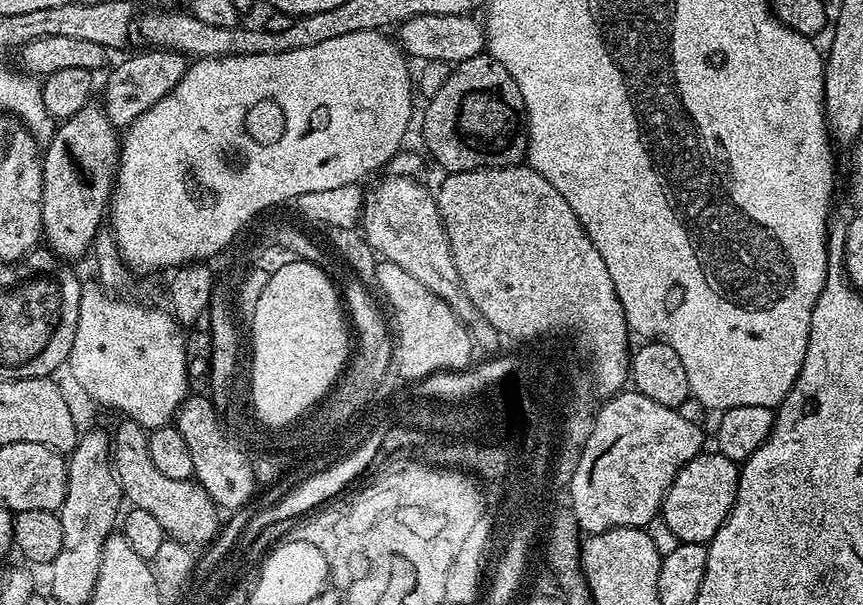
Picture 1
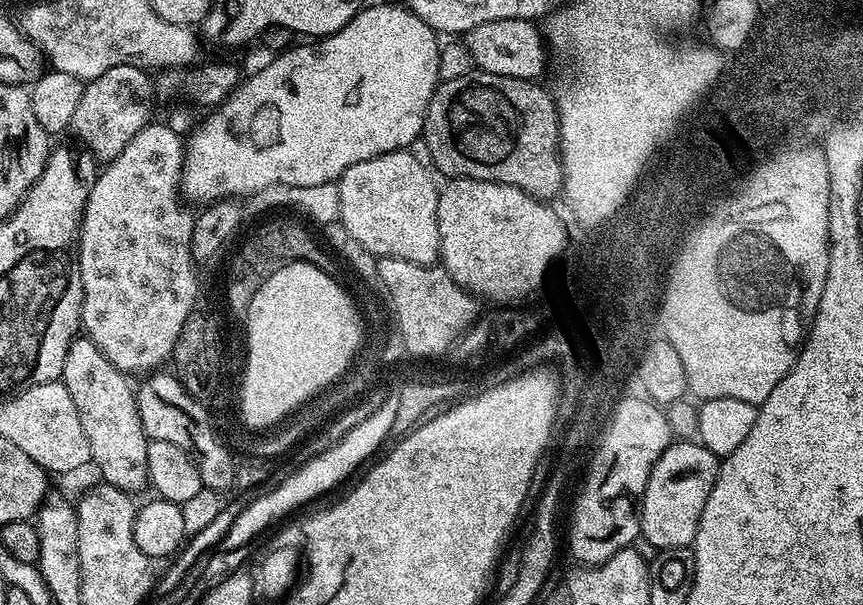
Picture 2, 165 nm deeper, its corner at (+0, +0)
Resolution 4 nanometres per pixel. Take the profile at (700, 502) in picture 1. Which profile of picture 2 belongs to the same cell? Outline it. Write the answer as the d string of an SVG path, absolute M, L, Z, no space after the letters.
M676 440L654 462L644 495L638 501L640 535L663 550L686 548L695 541L698 522L702 518L702 506L710 498L710 490L720 471L720 460L706 446L691 440Z

